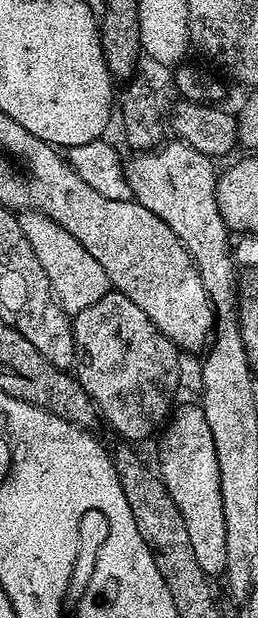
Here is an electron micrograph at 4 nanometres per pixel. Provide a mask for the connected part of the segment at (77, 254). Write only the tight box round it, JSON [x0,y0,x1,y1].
[19,212,110,315]

